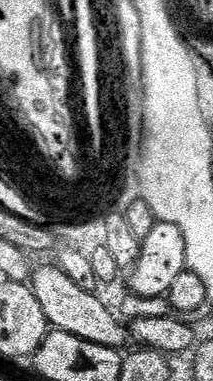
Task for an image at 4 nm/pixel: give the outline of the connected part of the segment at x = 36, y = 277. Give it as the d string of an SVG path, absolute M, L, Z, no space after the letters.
M36 266L29 286L40 302L48 324L54 330L73 333L73 337L81 337L81 341L93 341L106 347L123 349L128 346L126 343L129 342L129 331L126 326L123 328L122 321L98 299L100 296L96 292L81 289L81 285L76 285L66 273L61 273L59 266Z

